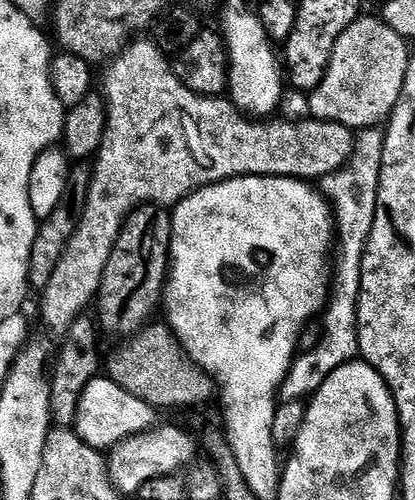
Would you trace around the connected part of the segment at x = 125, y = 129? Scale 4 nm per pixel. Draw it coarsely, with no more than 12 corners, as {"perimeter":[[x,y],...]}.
{"perimeter":[[163,49],[105,65],[106,131],[48,286],[64,337],[122,223],[233,176],[330,176],[355,133],[193,92]]}

